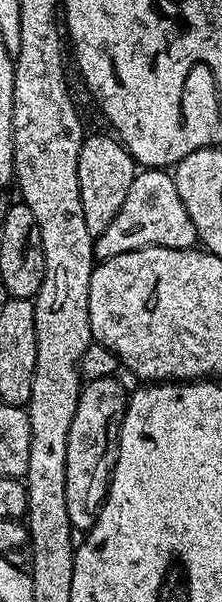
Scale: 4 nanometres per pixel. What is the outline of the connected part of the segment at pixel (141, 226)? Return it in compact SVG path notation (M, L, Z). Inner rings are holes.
M148 168L135 175L132 186L128 186L128 198L124 198L124 206L120 206L116 218L108 222L108 230L94 237L94 254L103 261L141 248L192 248L198 243L198 231L192 226L192 218L188 218L188 210L184 210L184 202L180 202L180 194L176 194L173 175L161 168Z

